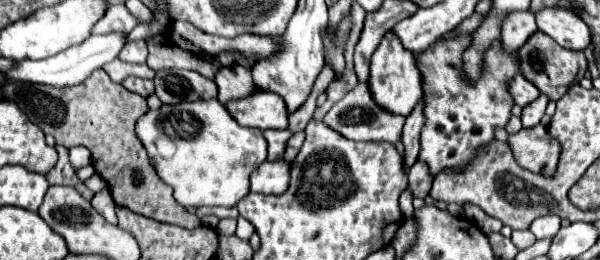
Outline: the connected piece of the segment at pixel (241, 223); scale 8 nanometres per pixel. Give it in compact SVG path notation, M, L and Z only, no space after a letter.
M238 218L238 228L236 228L236 236L242 240L248 240L254 234L254 226L246 220L246 218Z

